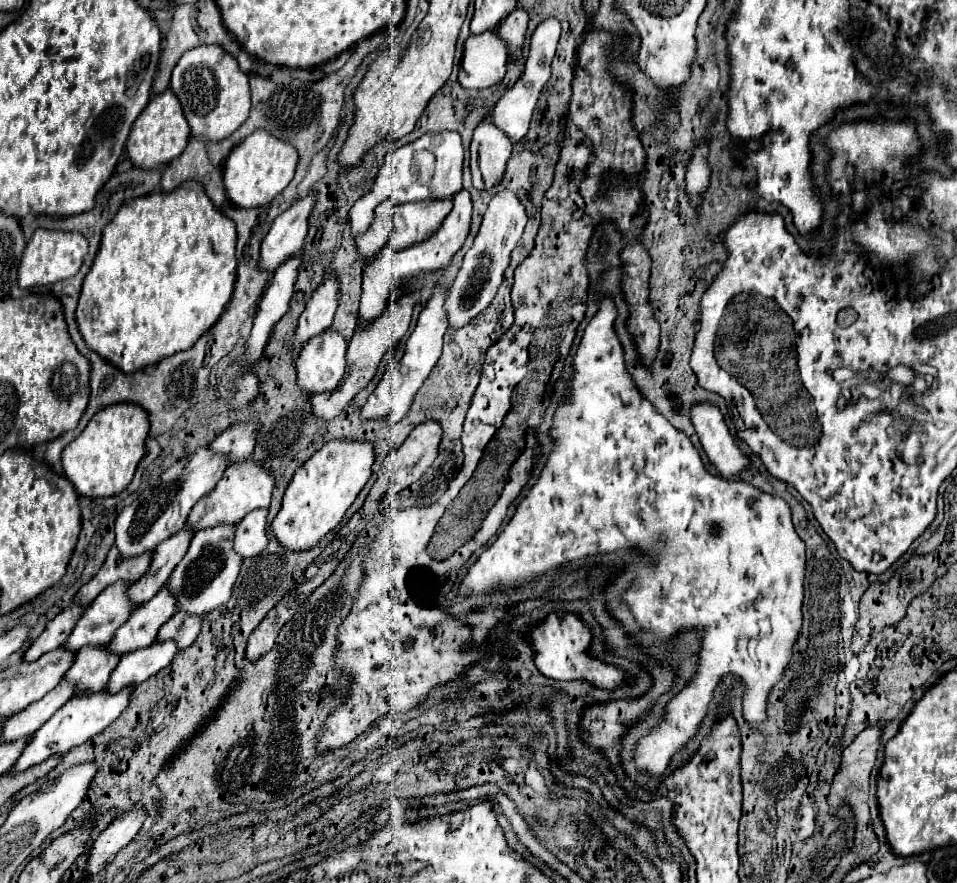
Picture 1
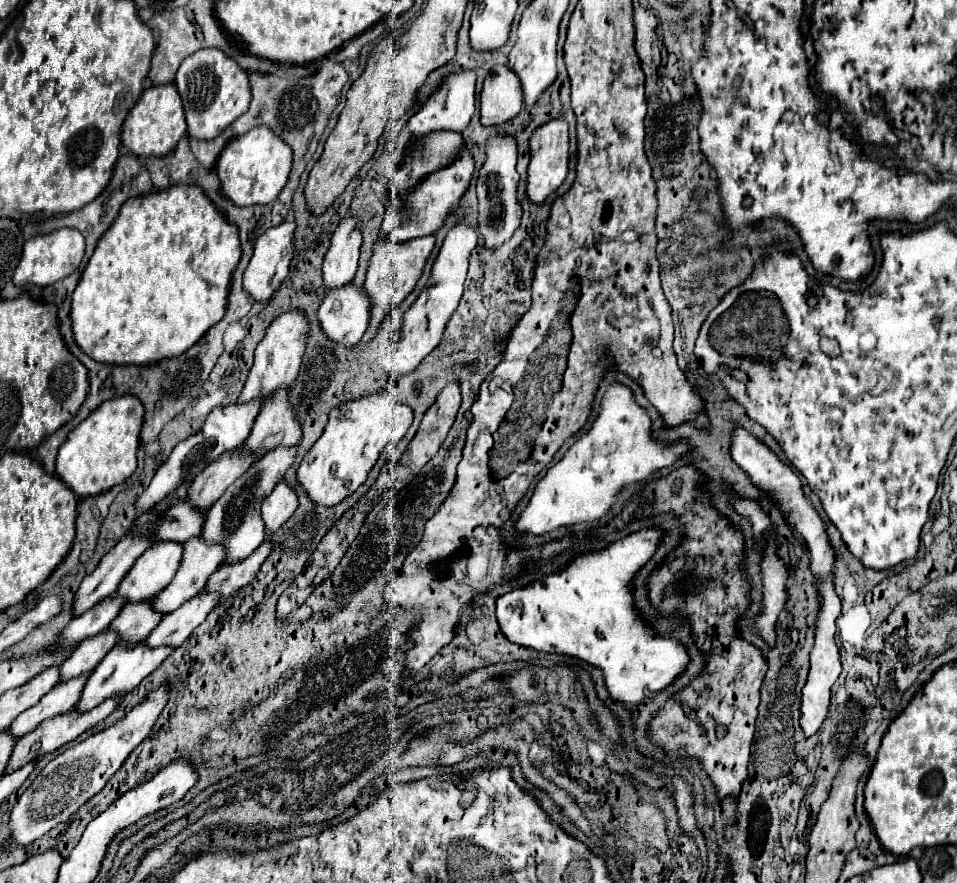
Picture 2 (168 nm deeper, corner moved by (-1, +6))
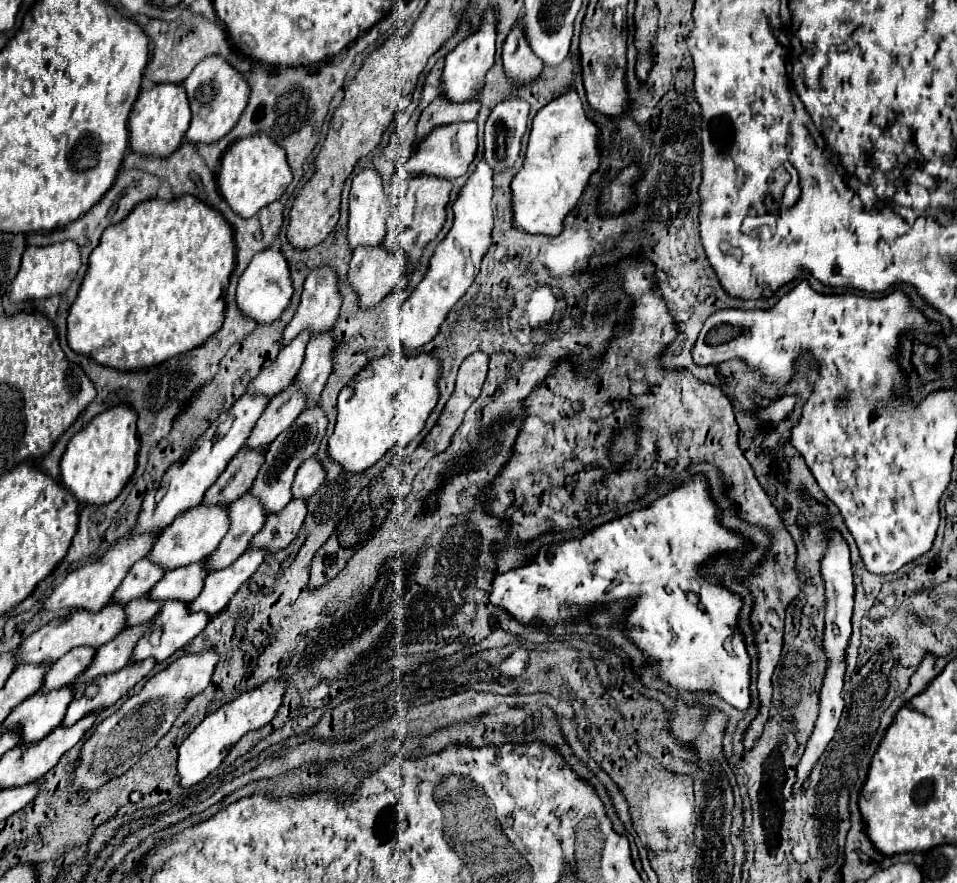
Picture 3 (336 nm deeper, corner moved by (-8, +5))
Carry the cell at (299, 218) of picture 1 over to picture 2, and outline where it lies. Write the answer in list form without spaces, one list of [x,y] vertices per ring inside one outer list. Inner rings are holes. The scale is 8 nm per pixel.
[[[283,221],[281,225],[277,225],[273,229],[267,229],[261,237],[257,237],[253,257],[251,257],[251,261],[249,261],[249,265],[243,273],[243,289],[255,301],[267,303],[273,297],[273,293],[281,287],[283,279],[287,277],[289,263],[293,259],[293,231],[295,231],[295,223]]]

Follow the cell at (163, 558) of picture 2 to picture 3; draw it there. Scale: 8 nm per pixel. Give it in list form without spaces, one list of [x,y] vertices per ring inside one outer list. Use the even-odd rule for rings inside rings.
[[[196,506],[192,510],[188,510],[188,514],[184,514],[184,518],[176,518],[176,522],[172,526],[168,526],[168,530],[164,530],[164,534],[158,538],[158,542],[154,544],[154,548],[148,552],[148,560],[156,566],[160,566],[164,572],[182,568],[182,566],[190,566],[196,564],[204,558],[208,558],[208,554],[212,554],[212,550],[216,550],[216,546],[220,544],[220,540],[226,534],[228,528],[228,508],[226,506],[216,506],[212,510],[202,510],[202,506]]]

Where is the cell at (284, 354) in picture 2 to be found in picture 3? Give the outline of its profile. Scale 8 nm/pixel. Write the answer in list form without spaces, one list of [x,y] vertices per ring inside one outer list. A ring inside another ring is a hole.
[[[324,266],[316,268],[306,278],[298,310],[282,332],[282,346],[292,342],[302,332],[318,336],[322,332],[332,330],[332,326],[338,320],[338,310],[342,302],[336,284],[338,278],[334,276],[332,270]]]

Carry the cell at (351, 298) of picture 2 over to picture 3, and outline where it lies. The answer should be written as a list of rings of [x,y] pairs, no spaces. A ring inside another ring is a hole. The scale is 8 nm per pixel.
[[[382,244],[376,250],[356,250],[350,260],[346,284],[358,296],[360,310],[378,306],[402,280],[404,262],[394,254],[384,254]]]

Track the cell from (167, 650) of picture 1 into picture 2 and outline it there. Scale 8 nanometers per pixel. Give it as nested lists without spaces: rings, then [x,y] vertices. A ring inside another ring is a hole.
[[[217,591],[197,593],[197,597],[191,597],[189,601],[185,601],[181,609],[175,609],[173,613],[169,613],[169,617],[163,617],[159,627],[155,627],[145,639],[147,645],[179,647],[193,633],[193,629],[207,619],[207,615],[219,603],[219,597],[221,595]]]

